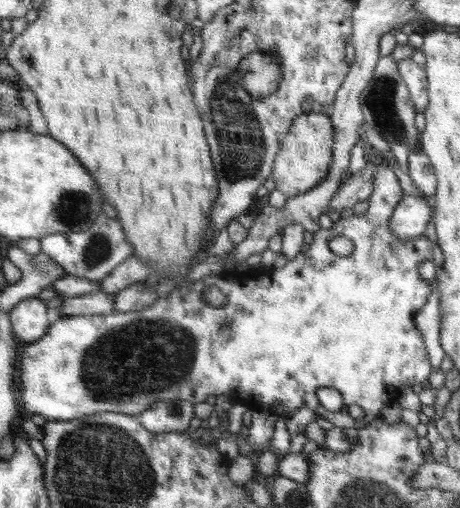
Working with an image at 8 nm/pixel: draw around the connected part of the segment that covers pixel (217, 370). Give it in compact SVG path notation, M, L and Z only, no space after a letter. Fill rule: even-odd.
M379 159L374 161L376 165L376 176L374 176L374 188L369 197L368 209L362 215L353 214L343 216L340 220L333 223L328 229L320 228L315 232L314 242L310 243L310 249L306 253L301 253L280 268L262 267L260 270L245 272L224 272L221 274L211 274L204 278L180 285L172 290L166 298L158 298L150 307L135 312L112 312L102 315L91 316L66 316L60 317L55 323L49 325L46 335L40 339L30 342L24 346L24 350L19 354L16 391L18 392L19 403L25 416L38 414L48 420L68 421L77 417L89 416L100 412L118 412L128 415L138 416L145 412L154 402L160 400L186 400L204 408L204 400L208 395L230 395L236 393L246 403L248 408L256 411L268 411L278 417L288 416L301 407L306 407L315 411L320 417L327 419L332 425L346 429L354 427L360 429L366 427L369 422L380 417L380 408L389 403L388 393L394 389L410 385L419 389L424 381L429 379L432 369L431 361L428 359L425 343L422 339L420 330L416 327L415 317L418 312L426 305L431 287L428 281L422 279L418 273L418 265L422 261L430 260L438 266L444 261L442 251L425 236L414 237L410 241L400 241L392 235L389 221L392 217L395 205L403 198L402 188L399 180L389 166L380 164ZM332 237L346 237L354 243L354 251L346 257L338 257L328 248L328 243ZM215 287L226 296L224 306L212 307L204 301L204 291ZM324 387L334 388L343 396L343 407L339 412L326 410L316 397L316 391ZM358 405L364 409L364 417L355 419L350 416L348 407Z

